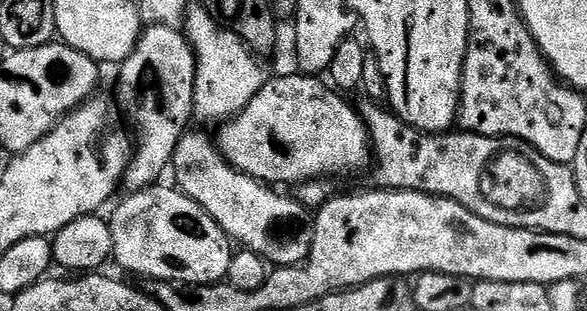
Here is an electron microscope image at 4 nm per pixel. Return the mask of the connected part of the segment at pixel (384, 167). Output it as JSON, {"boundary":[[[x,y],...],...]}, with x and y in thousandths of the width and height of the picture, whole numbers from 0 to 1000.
{"boundary":[[[622,328],[622,338],[613,338],[612,357],[629,418],[632,502],[639,518],[634,553],[637,550],[635,566],[642,576],[644,608],[760,630],[763,643],[782,650],[796,675],[823,701],[823,669],[809,672],[809,611],[816,579],[813,566],[830,495],[853,469],[853,444],[784,418],[743,431],[717,424],[690,386],[681,386],[675,360],[642,328]]]}

